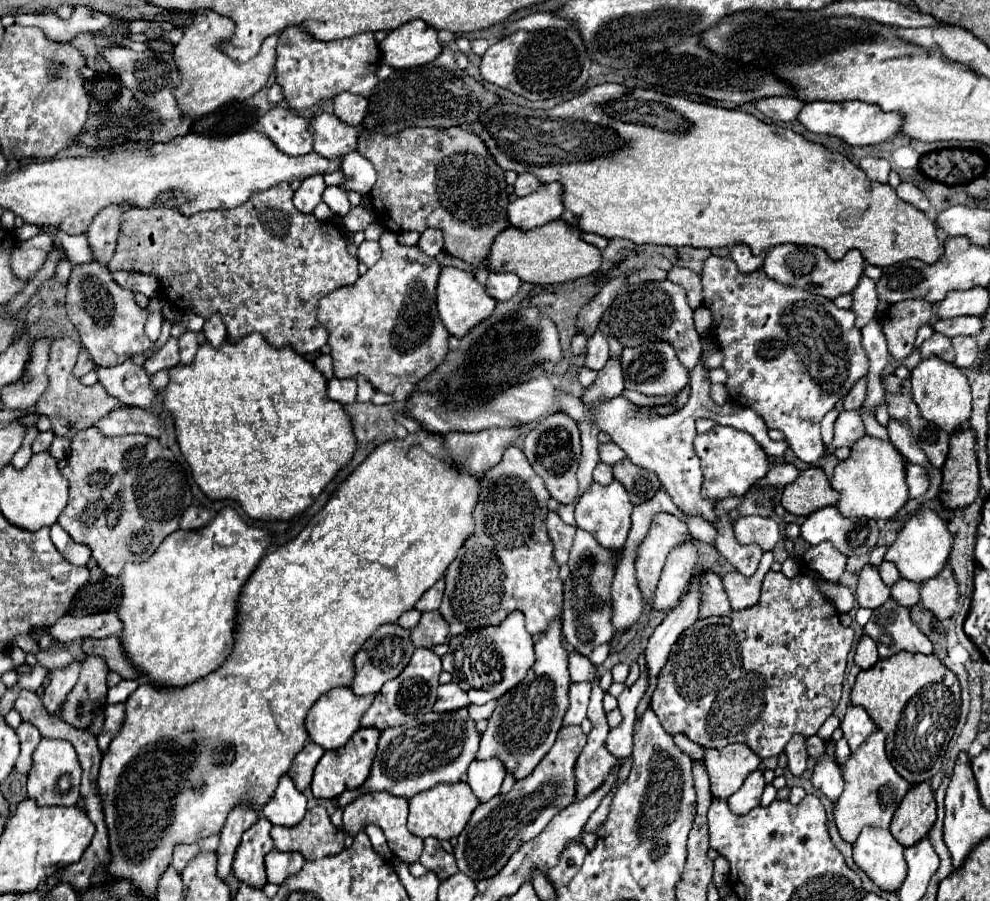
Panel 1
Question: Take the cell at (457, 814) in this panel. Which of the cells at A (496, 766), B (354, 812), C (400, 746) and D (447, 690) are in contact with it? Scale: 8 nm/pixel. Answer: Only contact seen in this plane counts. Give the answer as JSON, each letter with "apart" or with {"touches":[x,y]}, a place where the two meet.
{"A":{"touches":[473,792]},"B":{"touches":[407,820]},"C":{"touches":[434,786]},"D":"apart"}

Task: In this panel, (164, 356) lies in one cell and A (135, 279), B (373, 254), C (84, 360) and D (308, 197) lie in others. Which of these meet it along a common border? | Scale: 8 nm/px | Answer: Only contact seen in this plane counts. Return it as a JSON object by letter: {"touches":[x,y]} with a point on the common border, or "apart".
{"A":"apart","B":"apart","C":"apart","D":"apart"}

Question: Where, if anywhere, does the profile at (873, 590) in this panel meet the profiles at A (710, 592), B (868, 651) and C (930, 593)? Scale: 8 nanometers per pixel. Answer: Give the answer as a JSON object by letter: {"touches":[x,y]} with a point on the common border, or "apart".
{"A":"apart","B":"apart","C":"apart"}

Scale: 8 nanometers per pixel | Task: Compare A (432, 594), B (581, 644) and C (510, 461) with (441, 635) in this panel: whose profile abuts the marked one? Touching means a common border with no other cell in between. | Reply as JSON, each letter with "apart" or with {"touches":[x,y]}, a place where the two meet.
{"A":{"touches":[429,610]},"B":"apart","C":{"touches":[446,621]}}

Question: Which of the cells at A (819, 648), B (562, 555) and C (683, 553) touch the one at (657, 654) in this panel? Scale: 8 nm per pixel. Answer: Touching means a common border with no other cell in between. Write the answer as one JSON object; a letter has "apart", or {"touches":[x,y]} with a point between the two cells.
{"A":{"touches":[666,661]},"B":"apart","C":{"touches":[682,595]}}

